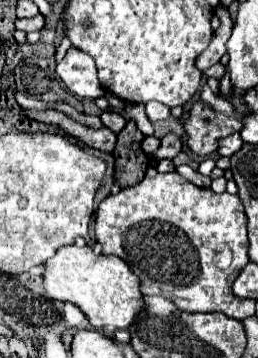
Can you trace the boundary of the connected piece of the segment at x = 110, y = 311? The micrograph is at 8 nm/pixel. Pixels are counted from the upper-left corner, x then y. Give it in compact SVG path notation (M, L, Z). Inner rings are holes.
M88 245L58 249L58 253L46 261L44 289L52 299L78 305L96 331L114 333L118 329L128 329L146 311L140 281L132 269L116 255L96 255Z

